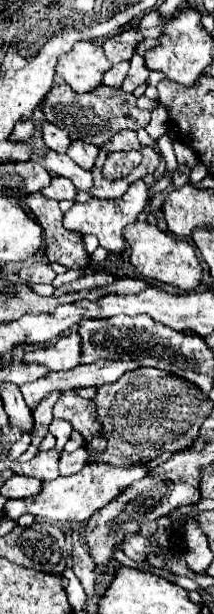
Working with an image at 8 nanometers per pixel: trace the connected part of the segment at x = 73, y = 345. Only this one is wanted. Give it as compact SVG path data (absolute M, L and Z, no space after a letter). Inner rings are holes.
M73 331L71 335L53 341L45 349L25 353L21 359L23 363L43 363L51 371L67 371L81 363L81 345L83 345L81 341L83 341L81 335Z

